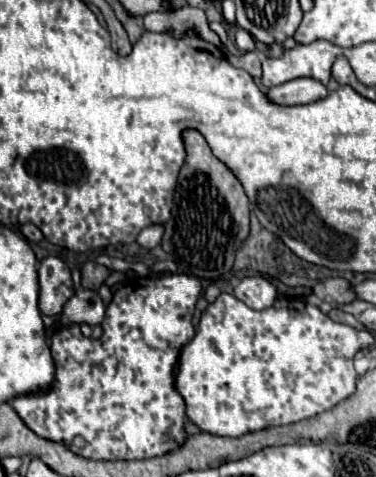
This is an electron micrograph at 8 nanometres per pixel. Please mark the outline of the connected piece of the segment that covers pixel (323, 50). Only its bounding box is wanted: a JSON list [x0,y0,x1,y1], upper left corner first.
[263,39,345,87]

